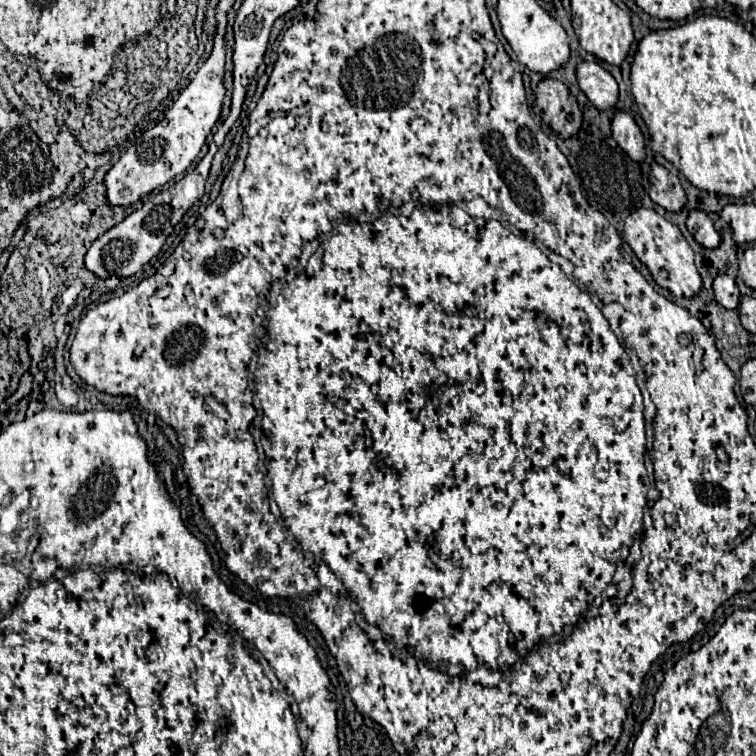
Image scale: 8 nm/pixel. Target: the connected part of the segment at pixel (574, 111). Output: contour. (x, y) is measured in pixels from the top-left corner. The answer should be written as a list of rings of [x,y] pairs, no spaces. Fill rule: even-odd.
[[[544,78],[536,86],[536,106],[540,108],[542,120],[560,136],[570,138],[580,130],[583,112],[576,98],[560,80]]]

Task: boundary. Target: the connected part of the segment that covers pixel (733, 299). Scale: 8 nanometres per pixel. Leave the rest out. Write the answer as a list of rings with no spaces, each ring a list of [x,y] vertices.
[[[716,276],[714,278],[714,298],[720,306],[728,308],[728,310],[736,310],[740,304],[740,290],[734,282],[732,276]]]

